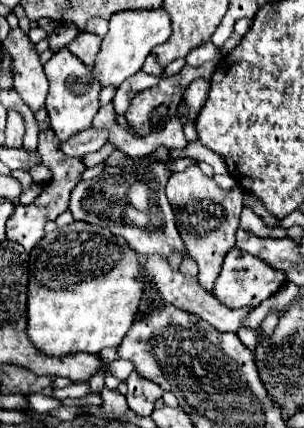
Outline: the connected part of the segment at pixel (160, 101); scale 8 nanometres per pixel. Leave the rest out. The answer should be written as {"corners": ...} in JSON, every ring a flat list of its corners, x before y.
{"corners":[[207,63,203,67,191,67,191,65,185,65,177,75,171,75,171,77,161,77,157,87,151,87,151,89,145,89,141,93,137,93,129,105,129,111,125,113,125,119,129,121,129,125,133,125,133,129,137,131,137,135,147,135,151,131,161,131,169,119,177,113,177,107,183,99,183,91,191,85,191,81,199,79,199,77,209,77,213,73,213,65]]}

